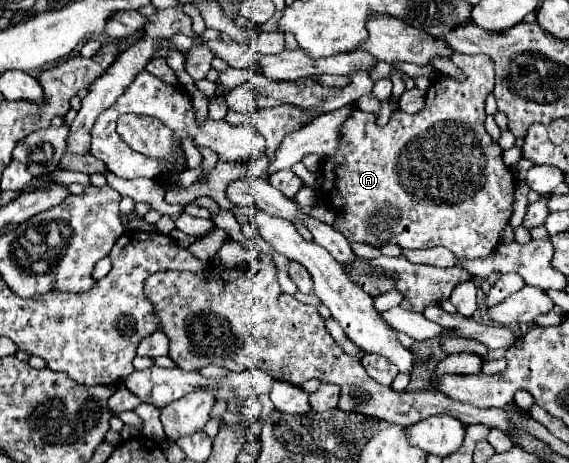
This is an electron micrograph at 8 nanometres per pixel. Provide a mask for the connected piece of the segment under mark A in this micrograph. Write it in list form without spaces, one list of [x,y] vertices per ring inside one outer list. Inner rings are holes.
[[[453,55],[453,63],[463,69],[465,73],[465,81],[457,81],[449,75],[441,75],[433,81],[433,85],[429,87],[427,91],[427,97],[425,97],[425,109],[415,113],[415,115],[407,115],[403,111],[395,111],[389,119],[389,123],[385,127],[377,127],[375,123],[375,115],[371,113],[363,113],[363,111],[357,111],[351,115],[351,119],[347,121],[347,125],[343,125],[341,133],[343,133],[343,143],[341,143],[341,149],[331,157],[331,159],[325,159],[323,161],[323,177],[325,177],[325,171],[329,181],[323,183],[321,187],[321,195],[335,207],[335,211],[339,211],[333,227],[337,231],[341,231],[349,241],[361,241],[361,243],[369,243],[373,247],[379,247],[383,243],[393,243],[393,245],[399,245],[403,249],[427,249],[427,247],[437,247],[437,245],[443,245],[447,249],[451,249],[455,255],[463,257],[463,259],[483,259],[487,257],[489,253],[495,251],[495,247],[499,245],[501,241],[501,235],[503,235],[503,229],[509,225],[511,217],[513,217],[513,193],[515,193],[515,175],[511,171],[509,165],[505,165],[503,161],[503,149],[499,147],[497,141],[493,141],[493,137],[485,131],[483,127],[483,121],[485,121],[485,97],[493,91],[493,81],[495,81],[495,71],[493,71],[493,61],[487,57],[487,55]]]

